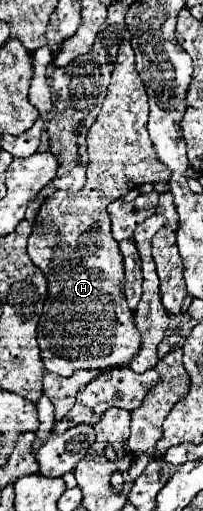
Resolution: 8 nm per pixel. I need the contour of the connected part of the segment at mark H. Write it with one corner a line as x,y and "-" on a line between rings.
124,41
120,43
120,51
118,51
118,59
116,59
116,65
114,65
114,71
112,71
112,81
108,85
108,93
106,93
106,99
102,103
102,111
98,113
96,121
92,123
92,127
88,129
88,135
86,135
86,143
88,143
88,171
86,171
86,185
78,191
78,193
66,193
66,191
54,191
52,195
48,195
44,201
42,201
42,207
36,215
36,221
32,225
32,235
28,239
28,255
32,259
32,263
36,267
42,269
42,273
46,275
48,279
48,299
44,303
44,311
40,315
40,323
38,323
38,345
40,345
40,353
42,353
42,361
46,365
48,371
56,373
56,375
62,375
62,377
68,377
72,375
74,371
78,369
108,369
108,367
114,367
114,365
126,365
126,361
134,359
138,355
138,349
140,349
140,333
134,325
134,313
128,309
126,305
126,295
122,293
122,281
124,281
124,265
122,265
122,253
118,249
118,241
112,237
112,229
110,229
110,217
106,213
106,207
110,201
114,199
120,199
124,197
128,191
144,185
144,183
166,183
170,179
170,171
166,165
162,165
156,157
156,151
154,151
154,145
148,137
148,131
146,131
146,123
148,123
148,95
146,95
146,89
144,89
144,83
142,79
138,77
138,71
136,71
136,61
134,61
134,49
130,45
130,41

